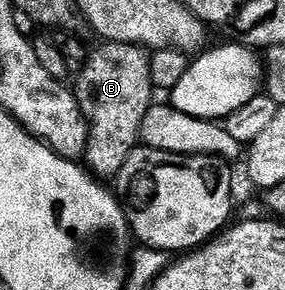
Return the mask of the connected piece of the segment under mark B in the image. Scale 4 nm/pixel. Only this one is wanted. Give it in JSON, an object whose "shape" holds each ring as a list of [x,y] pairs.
{"shape":[[[104,42],[88,55],[86,68],[78,76],[80,82],[74,86],[74,93],[88,117],[88,152],[86,166],[97,179],[108,180],[123,171],[126,160],[138,148],[140,129],[146,120],[146,112],[154,105],[154,87],[151,76],[152,59],[149,51],[143,46],[126,44],[125,42]]]}

